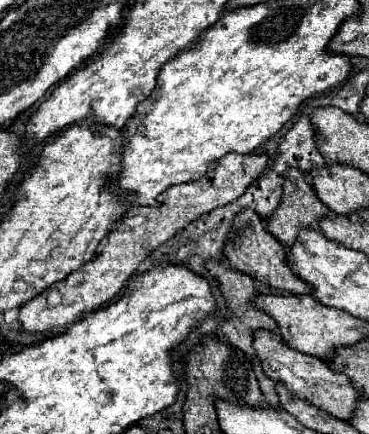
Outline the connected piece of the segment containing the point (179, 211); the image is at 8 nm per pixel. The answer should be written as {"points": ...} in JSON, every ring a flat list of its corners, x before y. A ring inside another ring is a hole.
{"points":[[226,154,216,162,216,168,208,172,208,176,202,176,200,180,192,184,174,184,174,188,168,188,160,196,161,206,152,210,146,208,132,208,124,218,120,218,118,226,104,236,104,240,98,244,98,250,94,258,82,268,74,270,68,278,62,282,56,282,42,294,38,294,34,300,26,302,20,308,18,322,22,328,30,334,40,334,50,328,64,328,80,320,84,314,100,308,102,304,110,302,120,288,126,284,126,280,134,274,138,264,160,244,168,242,178,230,188,226,198,216,212,212,218,206,230,204,240,194,246,192,246,188,256,180,256,176,262,174,262,170,268,164,266,154],[130,216,138,216,138,222,132,222]]}

